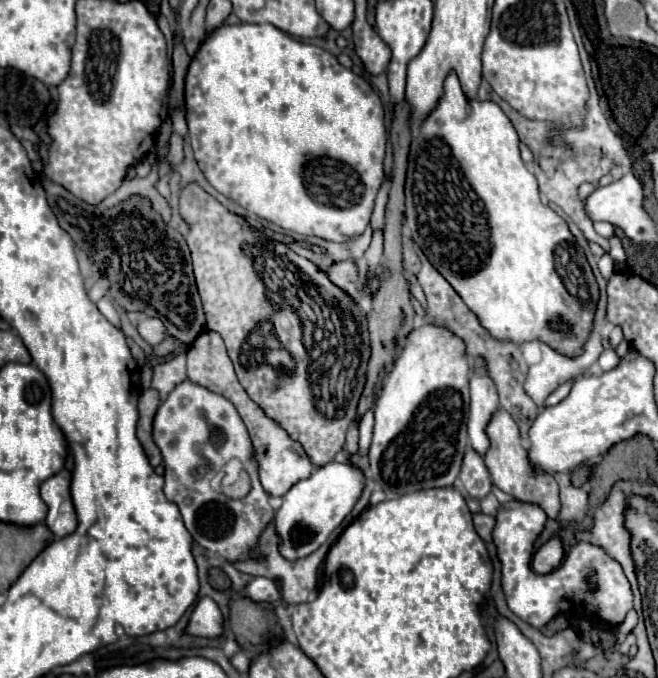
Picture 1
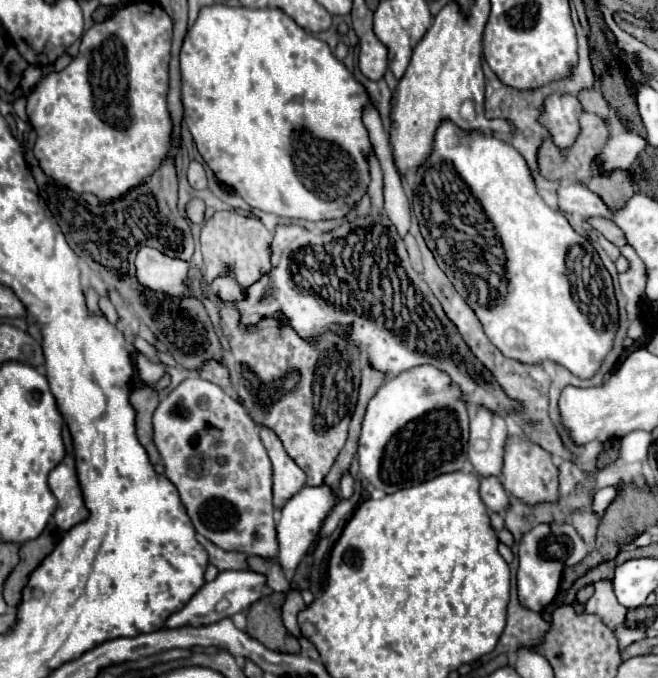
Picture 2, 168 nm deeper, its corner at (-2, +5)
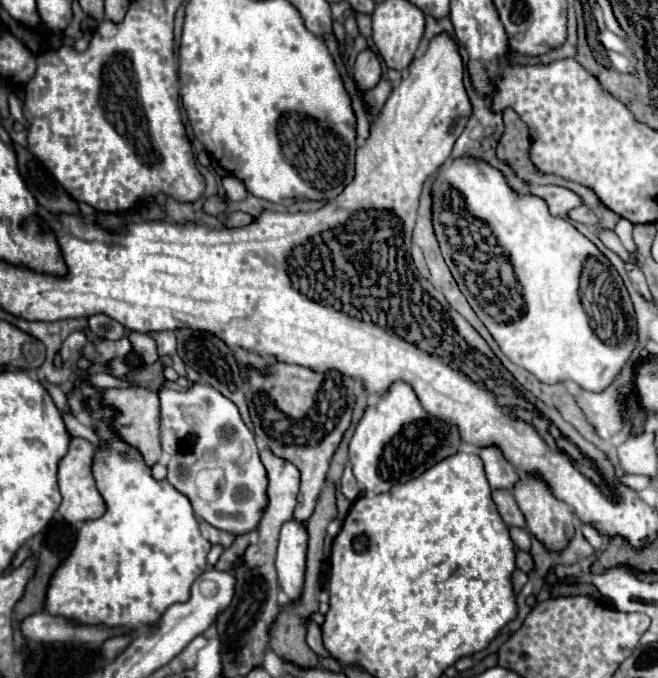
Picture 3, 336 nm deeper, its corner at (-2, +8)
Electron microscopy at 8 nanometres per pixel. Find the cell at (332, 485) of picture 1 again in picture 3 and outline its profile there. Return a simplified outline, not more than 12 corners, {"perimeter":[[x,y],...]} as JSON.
{"perimeter":[[288,520],[280,530],[276,570],[290,600],[304,586],[308,530]]}

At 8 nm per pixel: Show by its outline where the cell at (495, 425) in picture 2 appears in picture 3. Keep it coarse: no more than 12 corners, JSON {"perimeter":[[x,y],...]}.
{"perimeter":[[498,446],[478,448],[490,486],[512,490],[516,466]]}

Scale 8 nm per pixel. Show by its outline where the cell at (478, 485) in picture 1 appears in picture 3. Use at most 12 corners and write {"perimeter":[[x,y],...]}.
{"perimeter":[[492,490],[498,514],[508,526],[526,526],[512,492]]}

